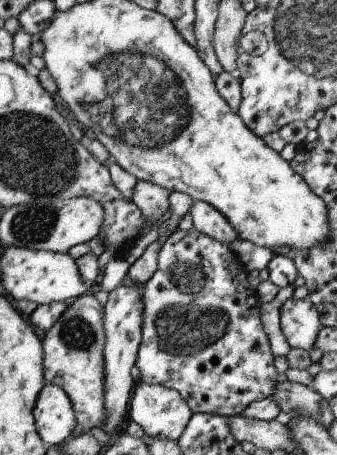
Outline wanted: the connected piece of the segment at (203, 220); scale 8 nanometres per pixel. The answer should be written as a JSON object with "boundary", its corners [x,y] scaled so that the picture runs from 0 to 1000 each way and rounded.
{"boundary":[[[608,442],[579,444],[564,459],[573,499],[593,512],[674,538],[680,545],[709,525],[709,512],[644,459]]]}

